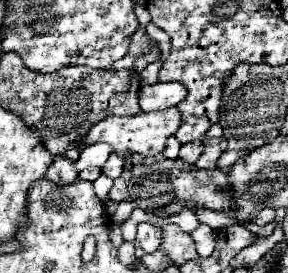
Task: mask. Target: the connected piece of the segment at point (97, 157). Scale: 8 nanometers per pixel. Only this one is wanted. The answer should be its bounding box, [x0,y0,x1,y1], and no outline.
[75,144,113,170]

